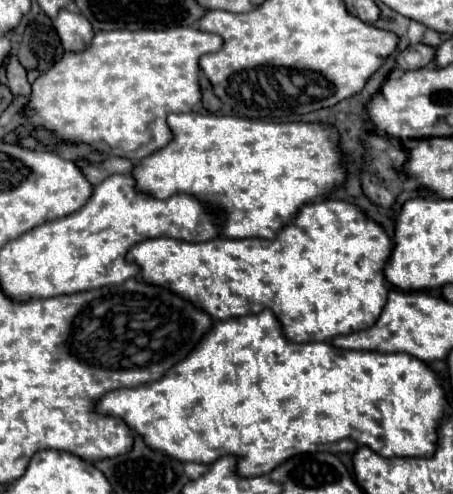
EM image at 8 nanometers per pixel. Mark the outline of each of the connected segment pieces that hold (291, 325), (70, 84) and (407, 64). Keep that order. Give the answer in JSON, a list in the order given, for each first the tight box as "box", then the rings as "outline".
[{"box":[126,199,392,343],"outline":[[[324,199],[304,205],[296,217],[296,225],[292,223],[284,227],[274,241],[216,237],[204,243],[188,243],[182,239],[156,237],[134,245],[126,259],[140,265],[142,279],[146,283],[172,289],[202,307],[214,321],[272,309],[282,323],[286,339],[294,343],[330,343],[338,335],[356,333],[376,323],[380,311],[384,309],[384,299],[388,299],[384,267],[388,265],[390,255],[392,241],[380,223],[368,219],[358,205]]]},{"box":[28,27,224,161],"outline":[[[170,27],[160,31],[98,31],[90,47],[82,53],[64,53],[64,57],[32,83],[28,121],[54,131],[68,141],[88,143],[104,153],[140,161],[172,141],[166,123],[170,113],[192,111],[200,99],[200,57],[216,53],[224,47],[224,39],[216,33],[204,33],[196,27]]]},{"box":[396,43,436,71],"outline":[[[418,43],[418,45],[410,45],[408,49],[404,49],[396,61],[402,69],[410,71],[410,69],[422,69],[426,65],[432,65],[436,57],[436,49],[430,47],[430,45],[424,45],[424,43]]]}]

